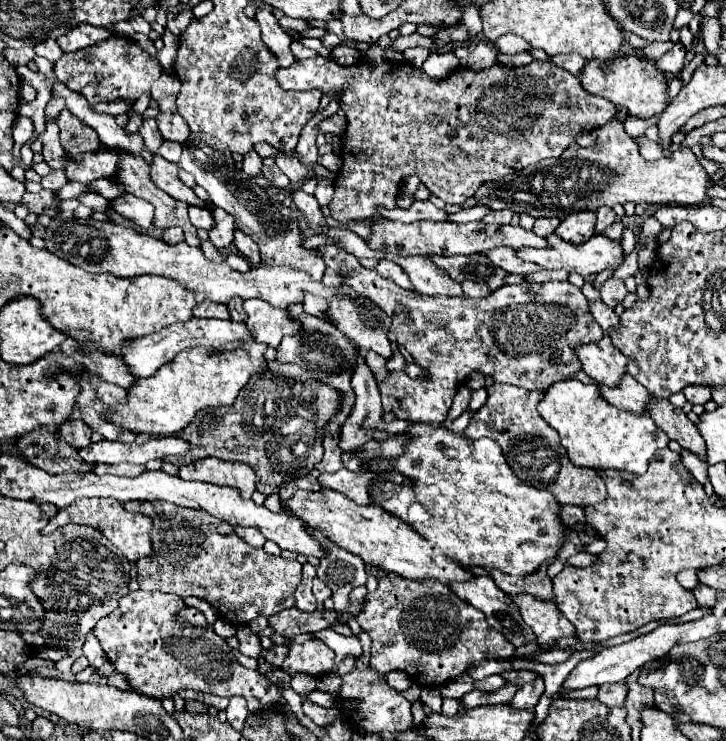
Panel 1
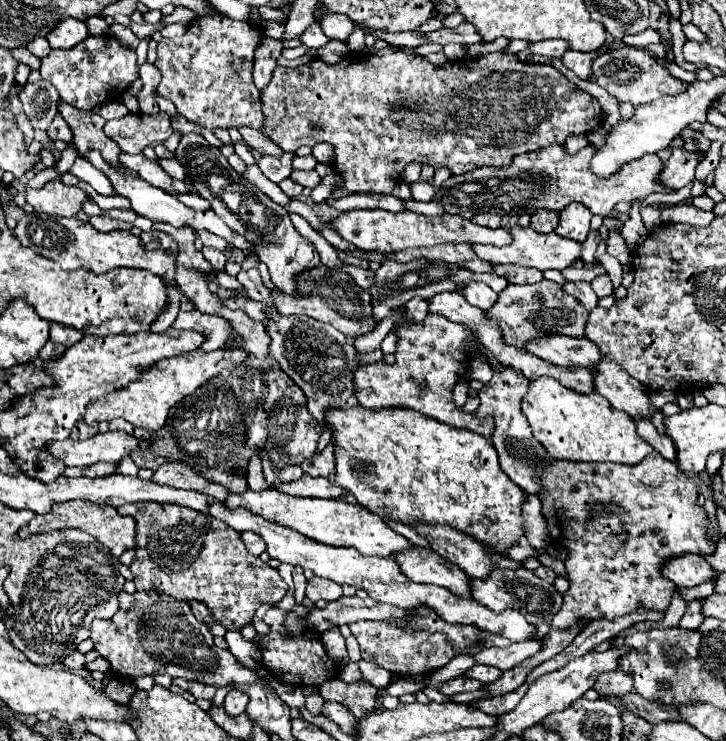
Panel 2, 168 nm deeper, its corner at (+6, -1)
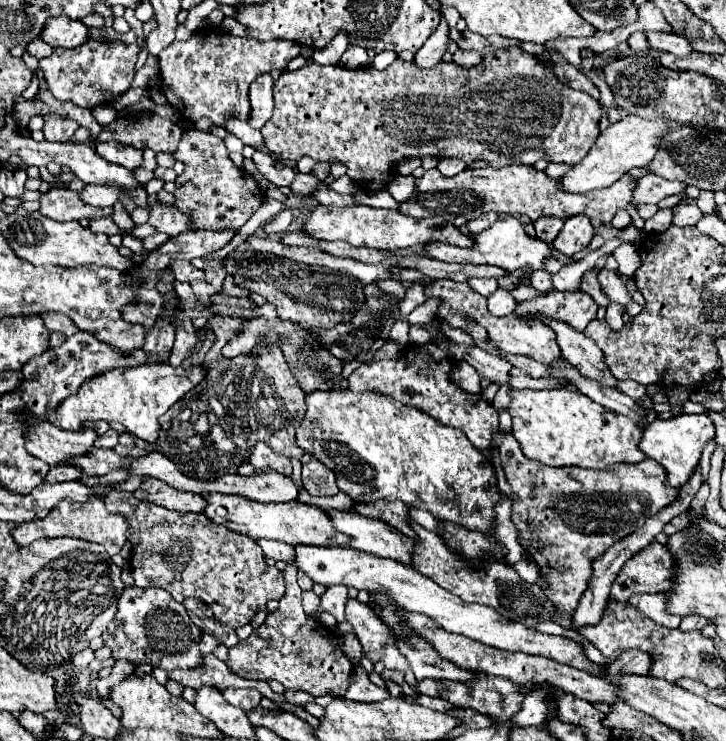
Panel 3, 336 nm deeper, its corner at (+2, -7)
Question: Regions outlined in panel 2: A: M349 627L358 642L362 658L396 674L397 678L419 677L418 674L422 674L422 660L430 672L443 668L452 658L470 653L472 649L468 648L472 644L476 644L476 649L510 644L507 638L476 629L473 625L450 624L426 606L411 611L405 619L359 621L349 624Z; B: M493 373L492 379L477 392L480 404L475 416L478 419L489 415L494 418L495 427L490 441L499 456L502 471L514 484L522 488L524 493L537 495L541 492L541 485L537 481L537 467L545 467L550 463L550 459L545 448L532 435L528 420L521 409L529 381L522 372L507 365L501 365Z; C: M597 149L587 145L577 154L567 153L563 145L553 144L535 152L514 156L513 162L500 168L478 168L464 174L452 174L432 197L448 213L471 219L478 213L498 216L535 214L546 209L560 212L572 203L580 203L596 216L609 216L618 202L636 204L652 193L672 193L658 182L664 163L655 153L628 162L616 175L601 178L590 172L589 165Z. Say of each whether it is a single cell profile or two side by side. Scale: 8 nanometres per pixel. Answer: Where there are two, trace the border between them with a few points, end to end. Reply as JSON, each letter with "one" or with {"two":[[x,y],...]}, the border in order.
{"A":"one","B":"one","C":"one"}

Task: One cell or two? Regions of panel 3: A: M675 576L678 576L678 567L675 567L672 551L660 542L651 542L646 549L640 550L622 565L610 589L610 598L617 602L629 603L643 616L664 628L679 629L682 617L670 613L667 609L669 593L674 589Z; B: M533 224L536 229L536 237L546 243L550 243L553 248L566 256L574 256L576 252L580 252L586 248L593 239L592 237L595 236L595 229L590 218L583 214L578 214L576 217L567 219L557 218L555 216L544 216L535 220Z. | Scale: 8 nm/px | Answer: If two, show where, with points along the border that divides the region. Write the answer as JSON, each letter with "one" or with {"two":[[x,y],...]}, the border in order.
{"A":{"two":[[668,593],[637,593],[632,595],[627,602]]},"B":{"two":[[565,219],[551,242],[552,244]]}}

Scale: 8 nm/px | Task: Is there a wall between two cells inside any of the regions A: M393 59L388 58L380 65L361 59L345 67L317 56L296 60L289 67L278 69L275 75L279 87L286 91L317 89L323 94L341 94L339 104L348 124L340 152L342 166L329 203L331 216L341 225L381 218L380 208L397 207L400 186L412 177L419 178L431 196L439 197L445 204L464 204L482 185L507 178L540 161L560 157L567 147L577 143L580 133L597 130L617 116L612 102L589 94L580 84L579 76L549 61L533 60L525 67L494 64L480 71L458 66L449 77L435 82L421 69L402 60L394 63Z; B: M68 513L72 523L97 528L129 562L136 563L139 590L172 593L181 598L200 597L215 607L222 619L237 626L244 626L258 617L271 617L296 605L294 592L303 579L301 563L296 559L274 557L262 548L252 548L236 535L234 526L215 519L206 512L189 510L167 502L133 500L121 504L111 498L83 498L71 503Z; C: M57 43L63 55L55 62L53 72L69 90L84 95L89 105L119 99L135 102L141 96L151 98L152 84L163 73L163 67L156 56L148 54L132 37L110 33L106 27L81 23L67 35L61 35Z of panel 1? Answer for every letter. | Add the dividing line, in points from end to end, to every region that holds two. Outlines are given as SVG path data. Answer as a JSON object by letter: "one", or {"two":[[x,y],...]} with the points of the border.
{"A":"one","B":{"two":[[123,504],[130,511],[146,515],[152,524],[149,532],[152,552],[135,562]]},"C":{"two":[[113,34],[101,42],[63,53]]}}

